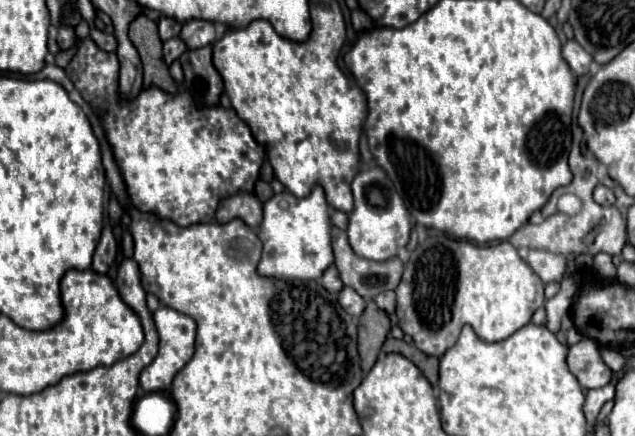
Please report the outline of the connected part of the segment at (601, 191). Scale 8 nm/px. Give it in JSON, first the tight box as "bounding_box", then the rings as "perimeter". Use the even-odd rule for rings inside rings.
{"bounding_box":[594,185,614,205],"perimeter":[[[598,185],[596,189],[594,189],[594,201],[598,201],[600,205],[614,205],[614,193],[608,189],[608,187],[604,187],[604,185]]]}

